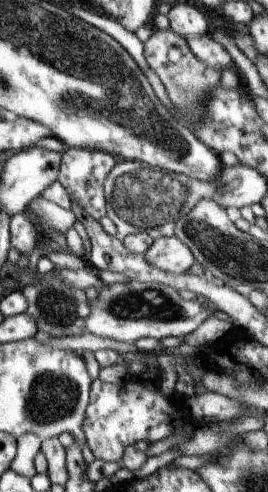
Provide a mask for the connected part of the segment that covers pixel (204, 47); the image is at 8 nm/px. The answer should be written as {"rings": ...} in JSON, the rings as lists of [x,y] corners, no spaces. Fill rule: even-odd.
{"rings":[[[210,33],[203,36],[191,35],[186,43],[208,68],[224,71],[228,66],[234,65],[231,55],[218,42],[213,41]]]}

